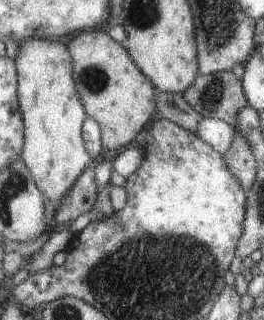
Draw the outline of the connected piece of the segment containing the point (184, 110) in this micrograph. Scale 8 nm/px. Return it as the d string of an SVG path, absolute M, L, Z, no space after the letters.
M157 90L155 95L156 113L160 117L175 123L178 127L194 134L196 127L198 127L198 121L202 117L186 103L182 93L161 92Z

